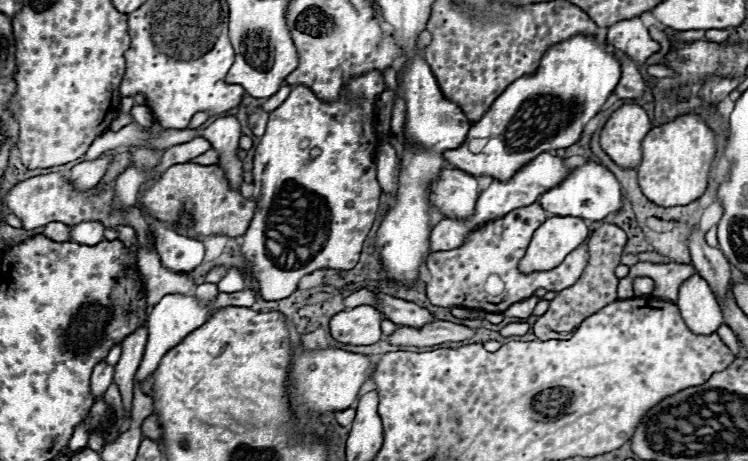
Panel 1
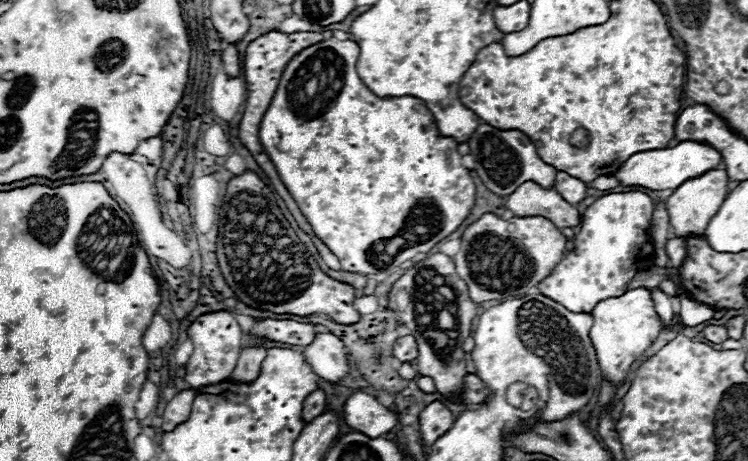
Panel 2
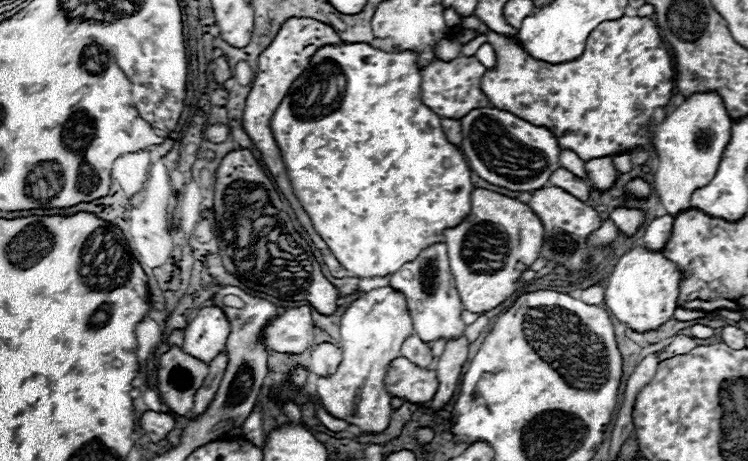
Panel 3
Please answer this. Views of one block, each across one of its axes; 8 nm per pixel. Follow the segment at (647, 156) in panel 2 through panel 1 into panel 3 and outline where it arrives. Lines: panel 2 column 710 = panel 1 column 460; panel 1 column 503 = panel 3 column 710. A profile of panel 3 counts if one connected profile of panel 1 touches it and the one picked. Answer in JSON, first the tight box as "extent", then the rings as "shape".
{"extent":[652,92,732,216],"shape":[[[714,92],[694,94],[684,100],[664,122],[652,126],[652,146],[660,156],[660,168],[656,170],[656,190],[660,202],[670,216],[690,208],[690,196],[696,188],[702,188],[712,180],[722,160],[722,152],[730,142],[732,118],[728,116],[720,96]]]}

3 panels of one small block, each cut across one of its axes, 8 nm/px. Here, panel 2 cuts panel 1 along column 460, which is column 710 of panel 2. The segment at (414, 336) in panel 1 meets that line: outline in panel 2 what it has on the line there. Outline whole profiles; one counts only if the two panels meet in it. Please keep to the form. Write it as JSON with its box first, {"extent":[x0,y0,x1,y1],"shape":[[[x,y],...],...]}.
{"extent":[702,326,728,344],"shape":[[[706,326],[706,328],[702,330],[702,334],[704,334],[706,340],[710,340],[710,342],[714,342],[714,344],[722,344],[724,340],[728,340],[728,330],[726,330],[726,326]]]}

